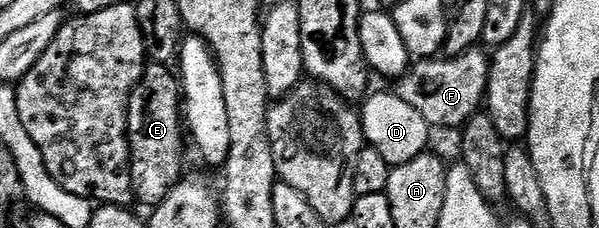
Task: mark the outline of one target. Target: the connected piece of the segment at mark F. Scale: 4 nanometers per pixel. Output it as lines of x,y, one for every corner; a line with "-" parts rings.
472,47
456,57
444,59
436,55
416,60
398,82
399,97
405,99
409,107
417,107
417,111
421,111
421,119
425,119
428,125
444,125
447,129
458,130
480,112
487,95
491,58
482,51
482,48

